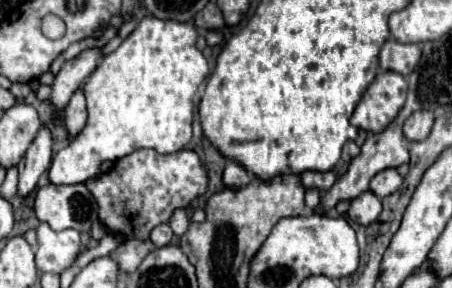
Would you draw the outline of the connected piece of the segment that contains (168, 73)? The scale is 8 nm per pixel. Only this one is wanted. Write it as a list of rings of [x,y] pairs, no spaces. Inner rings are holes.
[[[144,16],[136,30],[92,72],[82,92],[88,104],[88,122],[84,130],[52,158],[50,182],[52,184],[82,184],[102,174],[102,162],[116,162],[134,150],[152,148],[160,154],[170,154],[182,150],[192,138],[192,110],[194,94],[200,82],[208,74],[208,62],[196,48],[196,28],[194,24],[158,20],[156,16]]]

